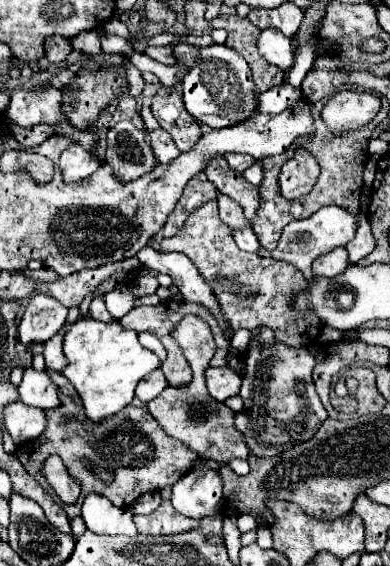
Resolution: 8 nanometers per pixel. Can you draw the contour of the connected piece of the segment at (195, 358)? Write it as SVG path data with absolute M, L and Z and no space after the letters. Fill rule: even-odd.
M184 316L184 320L180 320L176 324L176 328L172 330L172 338L180 344L180 348L184 348L186 358L190 358L192 382L188 386L184 386L182 390L176 390L172 386L164 388L164 392L160 396L156 396L154 400L150 400L146 406L168 436L180 440L184 446L188 446L200 458L210 458L210 460L216 460L218 464L228 464L234 458L246 460L248 458L248 448L246 448L244 438L240 436L240 432L234 428L234 412L226 404L222 404L218 400L212 400L212 396L206 390L204 372L208 368L208 360L214 356L214 338L212 338L210 326L208 324L188 326L188 324L184 324L188 320L202 322L202 318L198 318L198 316ZM194 336L198 336L196 340L200 344L198 346L188 346L188 338L194 340ZM194 348L198 352L194 352Z

